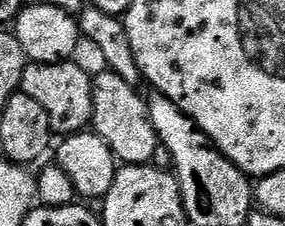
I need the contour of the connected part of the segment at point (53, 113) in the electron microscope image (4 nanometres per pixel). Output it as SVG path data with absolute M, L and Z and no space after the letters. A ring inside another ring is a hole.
M76 60L32 62L22 72L19 93L30 96L30 100L35 100L46 111L53 135L79 134L89 129L92 120L92 79L93 75L87 74Z

